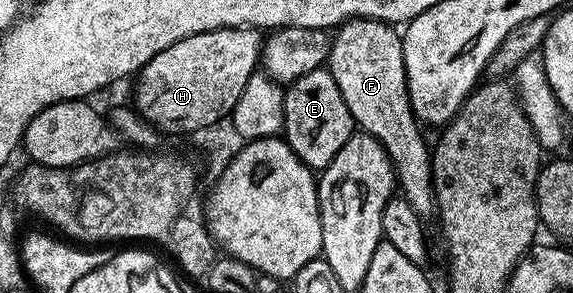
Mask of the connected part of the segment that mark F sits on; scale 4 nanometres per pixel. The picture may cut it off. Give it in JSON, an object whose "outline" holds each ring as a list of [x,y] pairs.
{"outline":[[[354,17],[341,22],[336,26],[331,37],[327,68],[329,74],[335,79],[335,83],[339,83],[343,103],[347,103],[360,132],[370,133],[393,160],[393,171],[400,196],[405,197],[407,203],[411,203],[411,207],[415,207],[415,211],[421,218],[429,219],[429,216],[434,216],[437,197],[433,193],[431,149],[428,144],[425,146],[425,139],[421,135],[422,126],[414,117],[413,108],[409,102],[409,92],[405,82],[403,47],[398,30],[392,25],[386,25],[384,21],[368,21],[365,17]]]}

